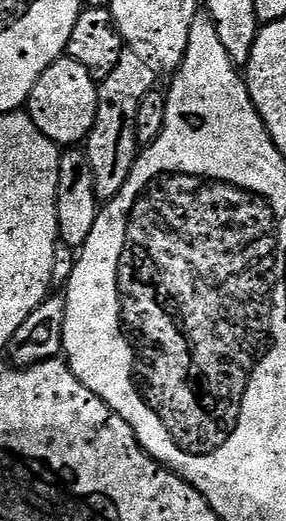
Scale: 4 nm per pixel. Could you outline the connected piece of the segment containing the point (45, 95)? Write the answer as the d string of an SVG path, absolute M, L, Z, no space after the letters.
M64 56L43 73L41 80L37 80L33 92L27 97L25 110L48 140L60 148L75 148L93 128L98 103L99 88L89 72L85 72L77 60Z

